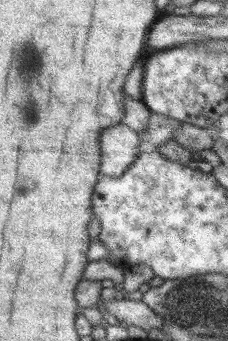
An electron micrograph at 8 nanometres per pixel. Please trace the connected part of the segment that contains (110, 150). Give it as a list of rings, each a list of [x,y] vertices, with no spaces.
[[[119,122],[115,126],[102,128],[98,134],[99,173],[117,178],[129,164],[136,160],[139,137],[131,127]]]

